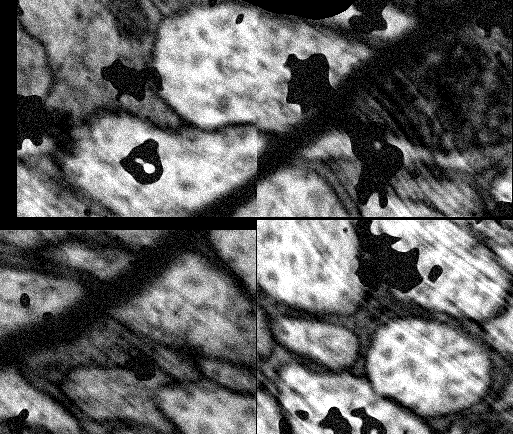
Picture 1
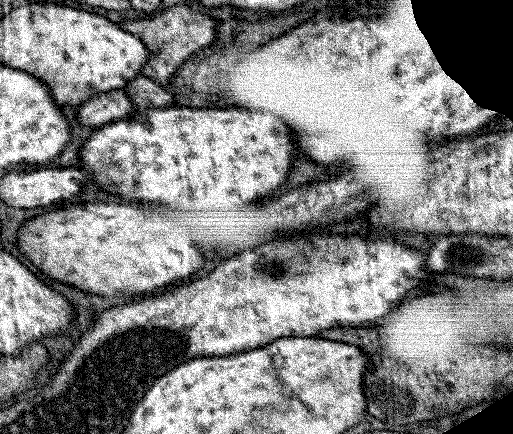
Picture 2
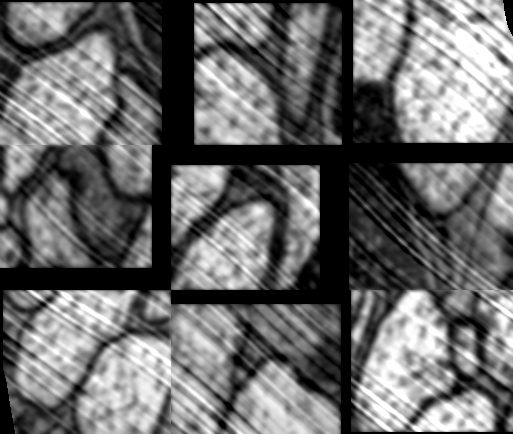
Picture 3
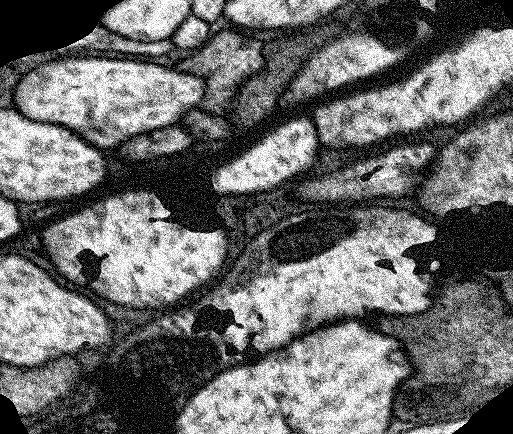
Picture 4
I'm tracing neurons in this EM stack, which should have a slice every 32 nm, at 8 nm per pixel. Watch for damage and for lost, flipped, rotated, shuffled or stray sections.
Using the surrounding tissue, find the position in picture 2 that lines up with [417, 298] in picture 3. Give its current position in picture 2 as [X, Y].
[138, 51]

